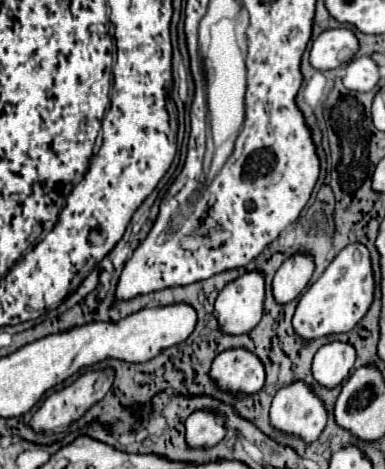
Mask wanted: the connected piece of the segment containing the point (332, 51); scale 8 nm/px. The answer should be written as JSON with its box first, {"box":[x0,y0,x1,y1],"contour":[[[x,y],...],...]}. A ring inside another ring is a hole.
{"box":[311,27,359,71],"contour":[[[347,27],[323,31],[311,47],[311,65],[321,71],[337,69],[339,65],[349,63],[359,51],[359,39]]]}

